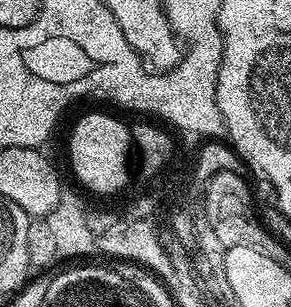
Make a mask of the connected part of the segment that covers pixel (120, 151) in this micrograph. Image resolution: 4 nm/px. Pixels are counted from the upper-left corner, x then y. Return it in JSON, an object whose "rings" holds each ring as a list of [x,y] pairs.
{"rings":[[[91,111],[71,127],[71,140],[67,143],[71,154],[71,171],[83,187],[95,195],[115,195],[127,183],[127,166],[133,161],[131,128],[115,115]]]}

